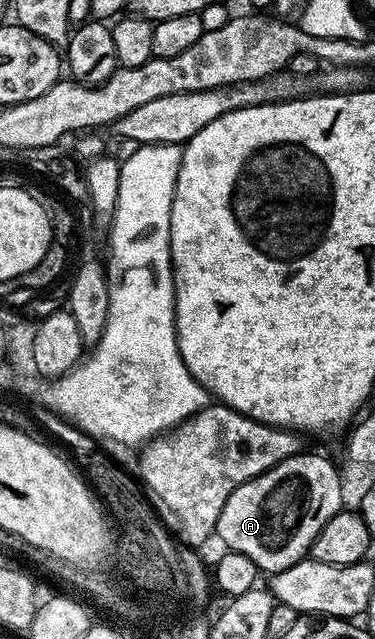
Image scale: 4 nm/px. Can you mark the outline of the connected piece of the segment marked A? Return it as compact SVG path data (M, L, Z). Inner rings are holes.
M303 450L292 458L284 458L264 474L232 490L228 502L224 502L224 510L220 510L216 536L226 543L225 547L229 551L248 554L258 569L273 574L288 570L288 566L307 559L312 542L316 542L320 530L324 530L326 523L340 511L343 511L343 507L339 465L334 465L326 456Z

